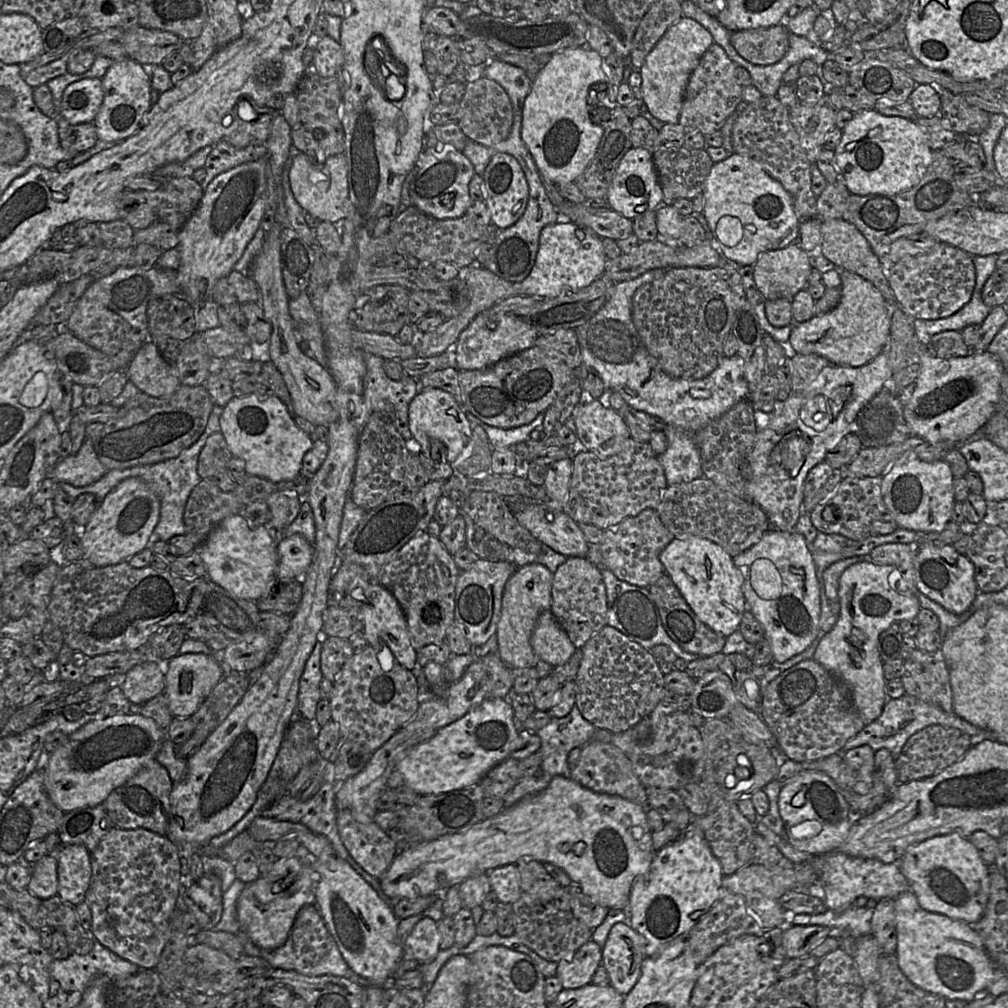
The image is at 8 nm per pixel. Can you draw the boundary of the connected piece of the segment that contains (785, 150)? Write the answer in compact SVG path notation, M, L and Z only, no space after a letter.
M762 96L758 101L748 103L738 116L732 128L732 145L735 153L745 155L761 164L764 170L781 183L793 198L793 206L800 222L817 216L817 197L811 189L811 165L806 152L800 144L800 138L791 123L789 109L775 96Z

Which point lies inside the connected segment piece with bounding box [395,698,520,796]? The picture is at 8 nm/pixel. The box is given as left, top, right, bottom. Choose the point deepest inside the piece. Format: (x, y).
(458, 755)

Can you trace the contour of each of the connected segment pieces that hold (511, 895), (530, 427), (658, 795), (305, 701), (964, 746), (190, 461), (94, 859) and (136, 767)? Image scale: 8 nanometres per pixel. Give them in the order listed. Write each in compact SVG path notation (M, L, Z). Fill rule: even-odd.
M517 864L499 866L488 872L492 891L499 902L513 904L522 895Z
M464 411L470 423L478 424L489 437L494 450L513 448L520 442L527 441L530 433L543 424L545 414L540 413L531 423L511 429L501 429L489 426L475 417L470 411Z
M650 786L645 792L648 808L658 811L665 823L676 822L682 832L688 827L693 816L675 790Z
M317 642L309 656L299 681L296 714L305 720L315 720L317 703L322 698L320 682L323 679L320 670L322 643Z
M940 725L928 726L912 735L895 761L899 783L929 778L960 760L974 744L968 734Z
M214 406L205 431L200 438L189 448L183 450L177 457L151 465L136 466L128 469L110 469L98 481L84 487L75 487L66 482L59 482L59 487L70 497L76 498L84 493L94 494L97 500L97 507L105 496L113 490L120 482L126 478L136 477L144 481L160 500L160 517L154 529L159 540L168 542L170 538L176 535L184 535L186 532L184 524L184 510L189 495L193 488L202 480L197 471L198 459L201 450L205 446L207 439L215 433L220 433L220 416L223 407Z
M111 826L107 834L100 840L97 847L90 852L90 863L92 875L84 902L89 906L92 913L91 931L95 939L120 958L137 965L140 969L154 969L169 939L170 919L176 908L176 902L182 885L180 847L169 840L167 836L157 834L144 828L120 829Z
M137 712L91 720L68 735L65 743L43 760L42 771L47 795L64 813L102 804L115 788L136 774L147 761L156 758L165 738L165 730L160 728L153 719L144 717Z

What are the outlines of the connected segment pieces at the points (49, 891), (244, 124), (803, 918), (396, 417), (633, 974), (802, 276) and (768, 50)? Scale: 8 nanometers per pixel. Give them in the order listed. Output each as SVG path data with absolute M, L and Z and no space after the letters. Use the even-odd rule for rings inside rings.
M46 854L32 865L27 889L40 899L48 899L57 895L58 860L54 854Z
M251 103L257 113L257 118L251 121L242 120L236 105L232 111L223 118L223 140L237 148L244 148L252 143L265 144L270 132L270 125L276 111L267 106L259 106ZM230 117L234 125L230 125Z
M852 906L841 913L827 909L822 914L796 914L792 915L793 925L819 925L831 930L831 934L839 938L839 935L849 935L853 939L871 934L871 919L873 909Z
M364 353L363 357L366 364L363 392L360 395L349 393L349 402L354 404L353 417L350 417L350 422L357 428L358 432L362 433L371 414L382 412L389 416L405 440L412 439L408 422L408 408L412 399L417 395L416 380L404 372L404 377L401 380L394 381L384 371L383 358L371 353Z
M625 923L615 924L602 949L602 963L610 985L620 994L627 995L641 975L645 959L646 940Z
M792 243L782 249L759 254L754 265L754 281L766 300L792 299L799 291L807 290L811 269L808 253Z
M785 24L734 31L730 42L737 53L755 65L771 65L783 58L789 48L789 30Z

